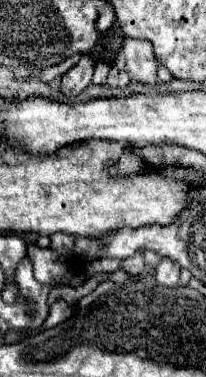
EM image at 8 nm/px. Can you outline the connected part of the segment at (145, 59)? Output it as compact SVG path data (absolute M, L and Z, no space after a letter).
M125 39L125 45L117 55L117 63L121 63L121 69L129 73L131 83L157 83L157 63L153 59L153 47L147 41Z

